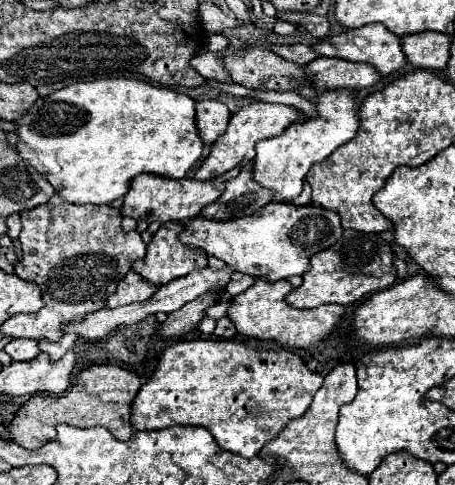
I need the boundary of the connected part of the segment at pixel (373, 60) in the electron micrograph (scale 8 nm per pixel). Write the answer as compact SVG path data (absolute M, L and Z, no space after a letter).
M363 25L357 29L343 31L335 37L327 37L327 39L315 43L313 51L317 51L321 57L335 57L335 59L345 59L345 61L369 63L381 75L389 75L405 65L405 55L401 51L399 37L395 33L387 33L387 29L383 25Z

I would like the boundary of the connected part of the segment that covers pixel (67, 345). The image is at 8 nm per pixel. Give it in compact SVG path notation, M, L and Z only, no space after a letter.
M63 335L57 343L39 341L39 349L41 349L43 353L47 353L51 361L57 361L57 359L61 359L61 357L73 347L75 341L77 341L77 337L73 337L73 335Z

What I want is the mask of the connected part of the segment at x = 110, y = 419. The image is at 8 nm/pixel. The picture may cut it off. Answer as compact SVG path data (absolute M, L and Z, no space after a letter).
M93 365L79 373L77 383L71 385L61 395L35 395L31 397L9 423L9 441L25 447L39 449L45 443L53 441L57 435L57 425L73 425L73 427L105 427L119 441L127 441L133 433L129 421L131 403L139 391L139 377L127 369L117 365Z

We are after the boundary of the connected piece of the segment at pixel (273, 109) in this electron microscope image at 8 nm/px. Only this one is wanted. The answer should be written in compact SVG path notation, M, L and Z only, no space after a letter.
M251 103L243 109L239 109L231 121L227 131L211 145L211 153L203 159L199 169L195 171L197 181L207 181L217 175L223 175L237 167L241 161L251 161L255 157L255 143L261 139L269 139L273 135L281 135L291 123L303 121L303 113L297 111L291 105L275 105L275 103Z

